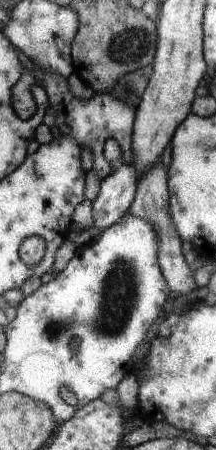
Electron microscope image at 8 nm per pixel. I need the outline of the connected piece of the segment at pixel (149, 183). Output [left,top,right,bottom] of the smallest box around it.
[124,162,199,296]

